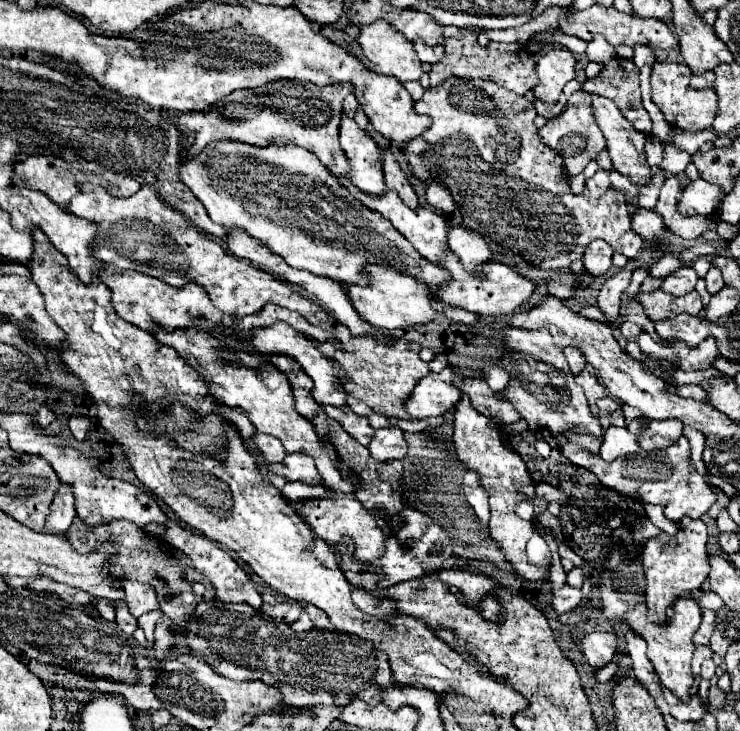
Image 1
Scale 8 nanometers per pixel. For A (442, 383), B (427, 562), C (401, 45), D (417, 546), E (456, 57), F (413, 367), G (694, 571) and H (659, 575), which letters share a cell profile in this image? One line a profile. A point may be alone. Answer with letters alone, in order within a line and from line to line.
A
B D
C
E
F
G H

